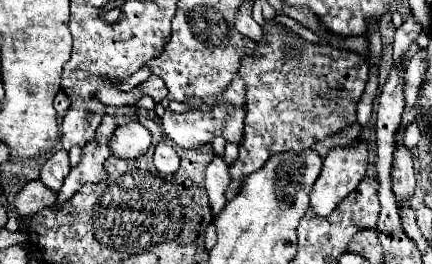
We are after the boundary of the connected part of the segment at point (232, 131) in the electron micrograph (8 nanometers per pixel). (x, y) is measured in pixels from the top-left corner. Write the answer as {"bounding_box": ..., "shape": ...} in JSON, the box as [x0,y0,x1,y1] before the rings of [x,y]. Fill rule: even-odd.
{"bounding_box":[162,105,246,149],"shape":[[[214,105],[210,111],[198,111],[198,113],[174,113],[174,111],[166,109],[166,113],[162,117],[162,125],[164,125],[166,137],[170,137],[176,145],[194,149],[198,145],[210,143],[212,137],[216,137],[216,135],[224,137],[226,141],[240,143],[242,135],[244,135],[244,115],[246,115],[246,109],[234,107],[234,105]]]}

